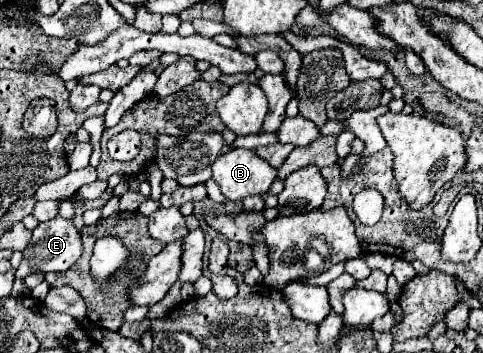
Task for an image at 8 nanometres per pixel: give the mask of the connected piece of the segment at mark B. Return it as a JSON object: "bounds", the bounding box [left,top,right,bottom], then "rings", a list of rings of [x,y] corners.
{"bounds":[212,149,276,201],"rings":[[[230,149],[228,153],[220,155],[212,165],[212,179],[218,183],[222,195],[230,201],[240,201],[252,195],[264,195],[272,181],[276,179],[276,169],[270,167],[264,159],[260,159],[254,151],[248,149]]]}

